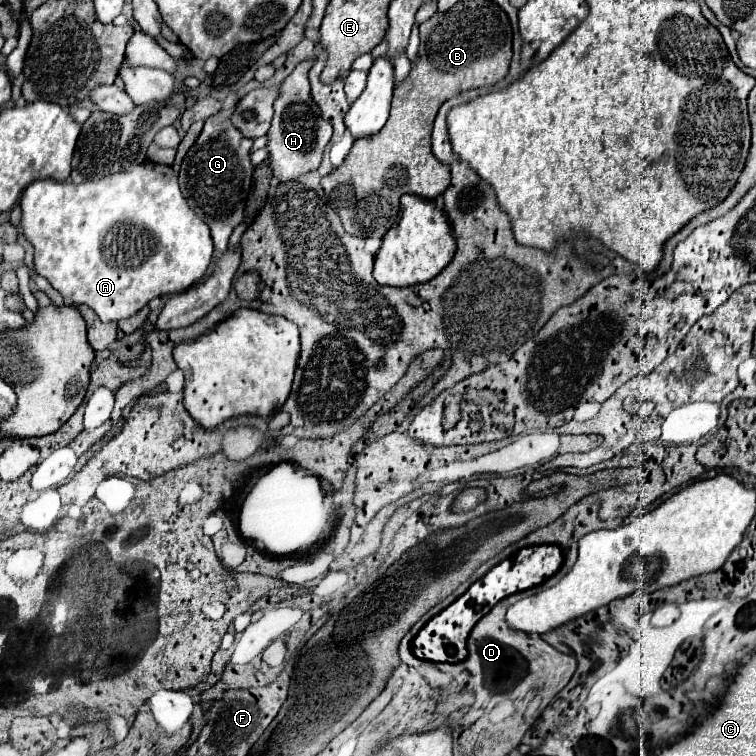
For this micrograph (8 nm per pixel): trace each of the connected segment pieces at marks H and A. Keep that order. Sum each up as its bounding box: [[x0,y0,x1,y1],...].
[[267,61,333,183],[21,163,213,321]]

